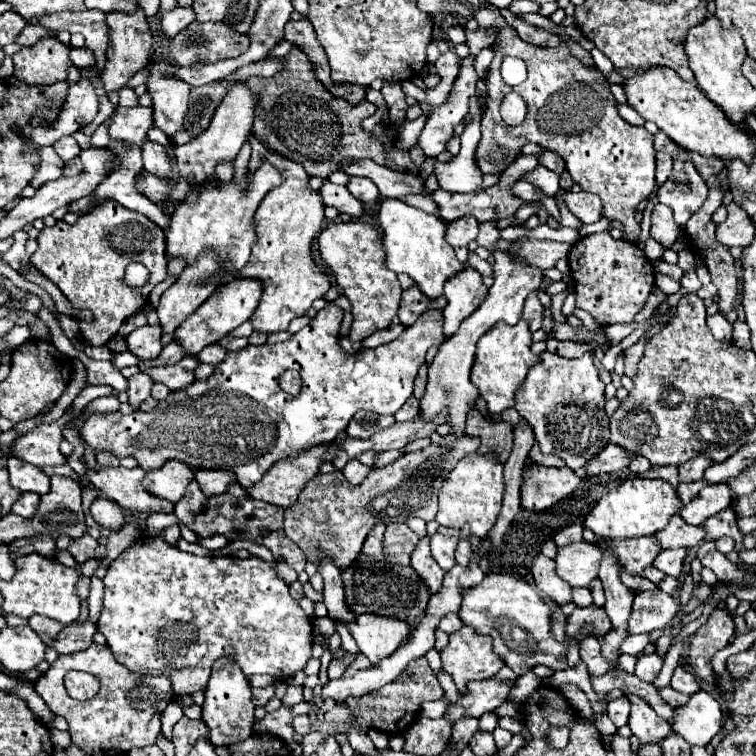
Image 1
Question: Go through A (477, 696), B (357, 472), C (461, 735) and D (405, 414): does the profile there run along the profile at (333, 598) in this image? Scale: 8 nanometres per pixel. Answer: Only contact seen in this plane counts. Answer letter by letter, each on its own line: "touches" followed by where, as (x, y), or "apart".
A: apart
B: apart
C: apart
D: apart

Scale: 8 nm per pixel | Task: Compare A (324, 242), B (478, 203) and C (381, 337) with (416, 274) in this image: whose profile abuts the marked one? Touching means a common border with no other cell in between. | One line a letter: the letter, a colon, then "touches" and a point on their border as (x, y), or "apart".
A: touches (386, 252)
B: touches (441, 220)
C: apart

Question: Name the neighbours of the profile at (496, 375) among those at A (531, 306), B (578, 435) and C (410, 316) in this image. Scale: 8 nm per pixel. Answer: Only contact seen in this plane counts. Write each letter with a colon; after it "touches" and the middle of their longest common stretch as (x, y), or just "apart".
A: touches (528, 324)
B: touches (524, 380)
C: apart

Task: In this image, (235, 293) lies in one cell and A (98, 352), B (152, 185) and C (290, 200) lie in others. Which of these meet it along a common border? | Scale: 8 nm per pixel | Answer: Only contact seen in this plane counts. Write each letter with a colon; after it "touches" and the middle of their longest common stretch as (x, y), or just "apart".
A: apart
B: apart
C: touches (261, 291)

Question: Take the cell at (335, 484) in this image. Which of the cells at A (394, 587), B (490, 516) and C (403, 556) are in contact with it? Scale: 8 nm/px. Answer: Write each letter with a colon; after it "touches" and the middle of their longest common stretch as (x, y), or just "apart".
A: touches (362, 545)
B: touches (445, 479)
C: touches (397, 520)

